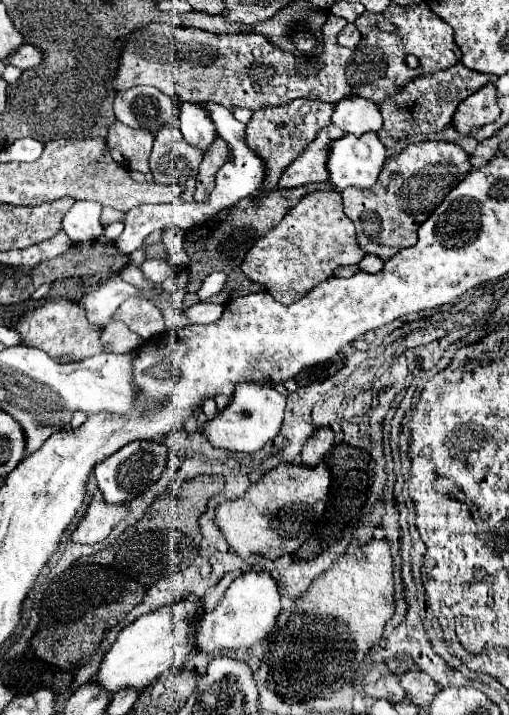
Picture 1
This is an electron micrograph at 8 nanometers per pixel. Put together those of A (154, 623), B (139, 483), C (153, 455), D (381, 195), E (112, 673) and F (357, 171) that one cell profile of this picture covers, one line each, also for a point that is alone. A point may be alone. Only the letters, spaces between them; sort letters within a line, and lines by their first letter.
A E
B C
D
F

